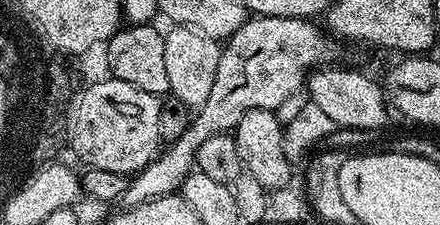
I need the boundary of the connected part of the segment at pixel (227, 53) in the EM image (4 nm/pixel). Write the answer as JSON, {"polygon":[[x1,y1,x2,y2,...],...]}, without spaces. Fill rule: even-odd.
{"polygon":[[261,16,248,18,241,30,237,30,232,36,227,37,222,45,219,61,217,62,217,75,213,78,213,86,209,90,209,98,205,98,203,105,194,113,190,126,176,141,168,143,150,160,140,172,134,173,128,179,127,189,122,194,121,204,123,208,135,208,138,204,144,204,149,200,155,200,159,196,170,196,178,193,183,187,185,178,195,168,195,155,197,150,211,136,222,136,230,133,241,122,243,113,249,110,269,110,275,112,290,96,298,93,304,87,312,70,318,70,324,66,336,63,339,56,340,41,328,34,318,23,298,16]]}

